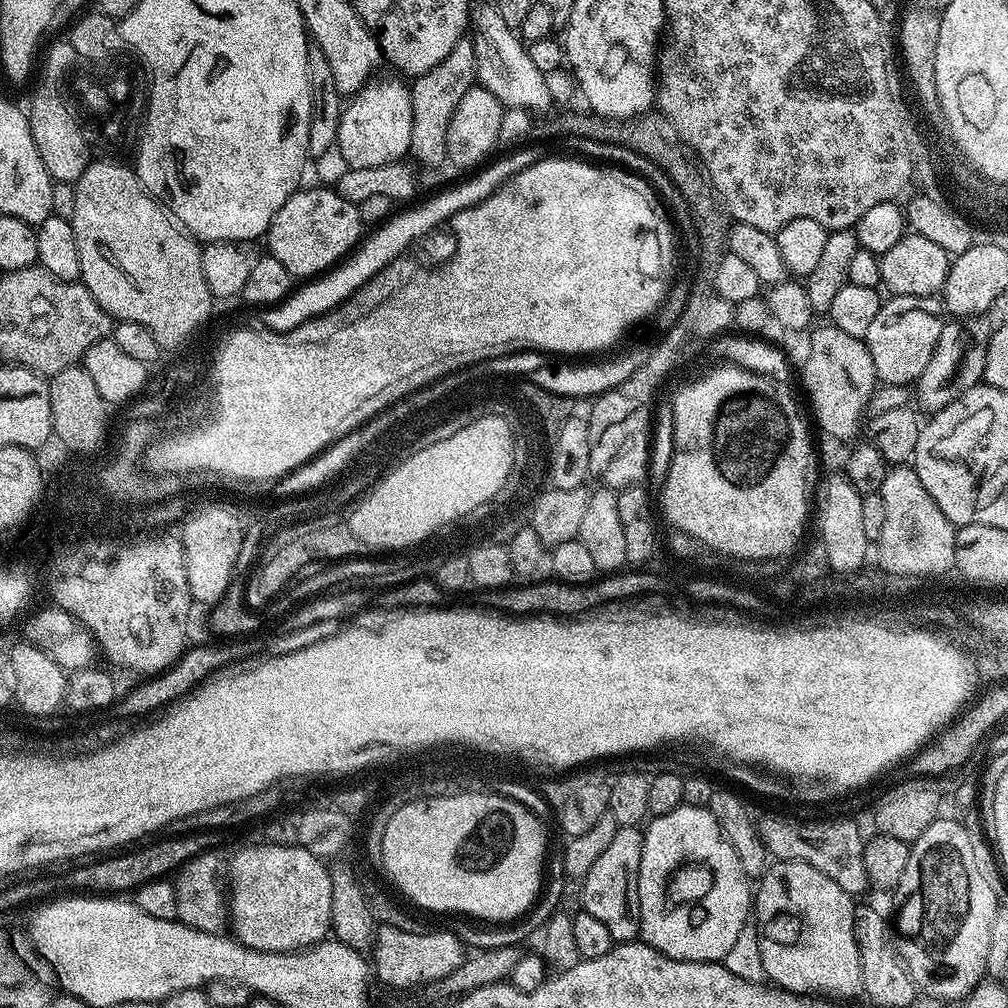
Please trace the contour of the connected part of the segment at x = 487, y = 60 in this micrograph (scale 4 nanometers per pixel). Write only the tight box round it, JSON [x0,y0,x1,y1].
[471,6,549,110]

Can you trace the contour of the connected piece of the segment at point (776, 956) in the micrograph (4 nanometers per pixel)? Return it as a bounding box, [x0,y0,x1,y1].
[754,860,862,997]

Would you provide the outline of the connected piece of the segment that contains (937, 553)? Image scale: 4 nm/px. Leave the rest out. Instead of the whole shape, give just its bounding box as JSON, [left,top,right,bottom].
[878,467,957,578]

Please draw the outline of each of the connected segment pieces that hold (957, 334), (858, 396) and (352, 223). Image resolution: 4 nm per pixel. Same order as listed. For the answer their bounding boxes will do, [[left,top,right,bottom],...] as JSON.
[[914,318,990,414],[804,322,878,441],[266,186,361,278]]

